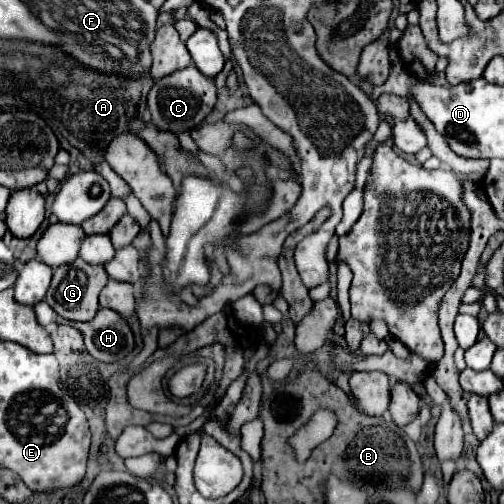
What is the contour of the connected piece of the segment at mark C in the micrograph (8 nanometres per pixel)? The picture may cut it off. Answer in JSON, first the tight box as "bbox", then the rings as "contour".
{"bbox":[148,65,216,133],"contour":[[[188,65],[186,69],[174,71],[172,75],[166,75],[158,81],[154,81],[154,87],[148,93],[148,111],[152,117],[152,125],[160,131],[170,133],[188,133],[194,127],[198,127],[206,115],[212,111],[216,103],[216,85],[210,77],[202,75],[196,65]]]}

